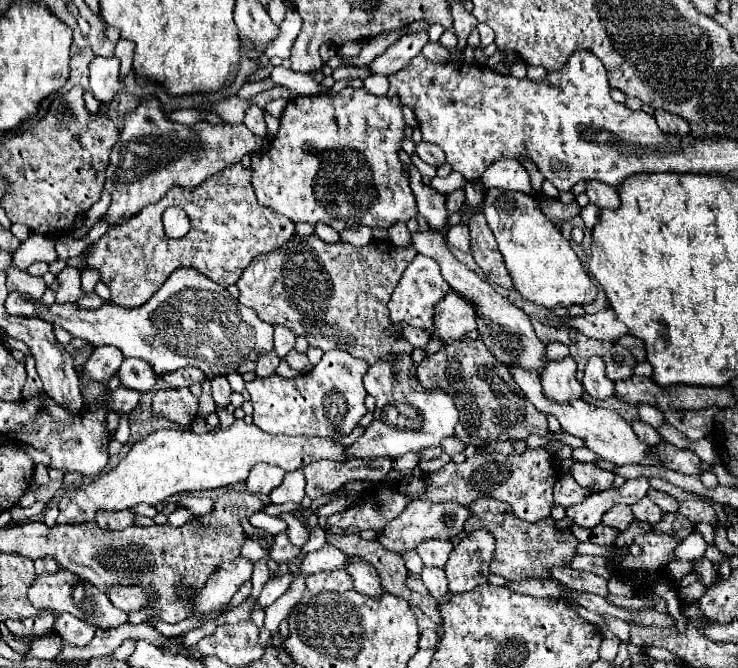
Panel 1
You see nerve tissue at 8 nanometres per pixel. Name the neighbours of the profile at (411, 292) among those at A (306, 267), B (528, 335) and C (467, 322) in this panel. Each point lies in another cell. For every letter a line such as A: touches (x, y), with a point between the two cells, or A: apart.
A: touches (389, 302)
B: touches (439, 268)
C: touches (435, 308)

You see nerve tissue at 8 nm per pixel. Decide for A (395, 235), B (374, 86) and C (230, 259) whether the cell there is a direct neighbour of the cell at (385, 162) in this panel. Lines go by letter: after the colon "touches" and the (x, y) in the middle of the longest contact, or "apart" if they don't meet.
A: touches (395, 222)
B: touches (373, 93)
C: touches (266, 205)

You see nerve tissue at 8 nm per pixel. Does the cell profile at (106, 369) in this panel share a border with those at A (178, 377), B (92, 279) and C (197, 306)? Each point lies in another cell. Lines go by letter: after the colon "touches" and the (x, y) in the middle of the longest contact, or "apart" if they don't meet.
A: apart
B: apart
C: touches (114, 346)

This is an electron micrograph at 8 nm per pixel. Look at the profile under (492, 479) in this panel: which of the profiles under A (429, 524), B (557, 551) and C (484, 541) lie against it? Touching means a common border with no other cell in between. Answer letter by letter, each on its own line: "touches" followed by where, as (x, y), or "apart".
A: touches (444, 501)
B: touches (511, 508)
C: apart

